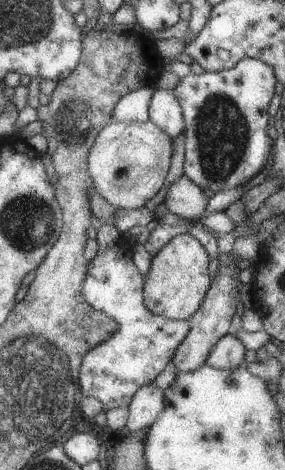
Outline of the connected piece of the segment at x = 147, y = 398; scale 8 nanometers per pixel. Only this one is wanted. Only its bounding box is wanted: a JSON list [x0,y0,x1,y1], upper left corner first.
[126,382,163,432]

